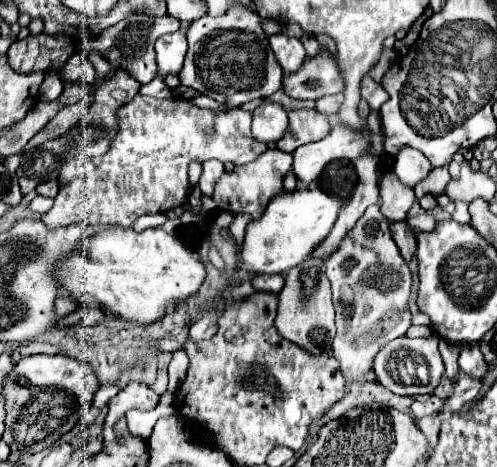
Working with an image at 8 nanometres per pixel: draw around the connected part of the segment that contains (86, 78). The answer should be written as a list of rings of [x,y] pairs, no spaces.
[[[75,52],[65,62],[65,66],[59,70],[59,76],[65,82],[83,82],[87,86],[95,84],[95,70],[93,70],[93,66],[79,52]]]

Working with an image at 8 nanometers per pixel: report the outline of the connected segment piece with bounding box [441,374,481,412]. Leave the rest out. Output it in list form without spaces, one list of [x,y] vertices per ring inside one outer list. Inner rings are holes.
[[[461,374],[457,378],[457,382],[455,382],[455,388],[453,388],[451,396],[445,398],[445,404],[443,404],[441,412],[457,412],[457,410],[461,410],[463,406],[467,406],[469,402],[475,400],[479,388],[481,388],[481,380],[473,380],[469,376]]]

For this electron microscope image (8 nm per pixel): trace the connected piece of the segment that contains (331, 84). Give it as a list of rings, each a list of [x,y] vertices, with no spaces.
[[[321,52],[289,76],[283,76],[283,92],[297,100],[317,100],[321,96],[343,92],[337,62],[327,52]]]

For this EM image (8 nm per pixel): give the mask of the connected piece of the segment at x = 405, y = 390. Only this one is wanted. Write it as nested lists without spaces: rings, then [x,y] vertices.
[[[433,334],[429,338],[395,338],[387,342],[373,358],[373,372],[379,384],[389,388],[393,394],[411,396],[411,394],[431,394],[443,372],[443,360],[439,354],[439,338]]]

